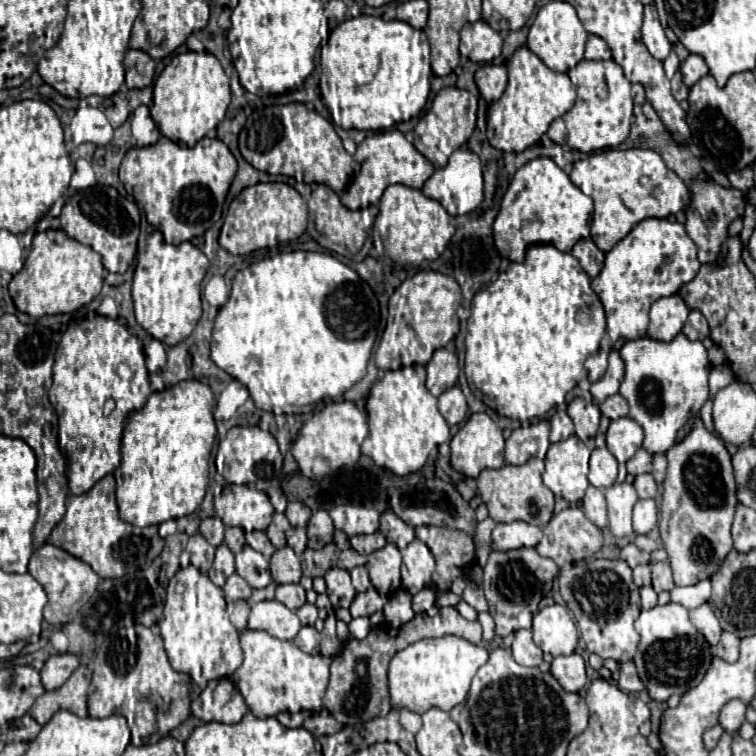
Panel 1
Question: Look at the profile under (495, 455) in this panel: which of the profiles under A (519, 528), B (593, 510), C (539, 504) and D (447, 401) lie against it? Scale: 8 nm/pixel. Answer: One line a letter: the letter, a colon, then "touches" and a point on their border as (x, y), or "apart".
A: apart
B: apart
C: touches (488, 468)
D: touches (463, 422)

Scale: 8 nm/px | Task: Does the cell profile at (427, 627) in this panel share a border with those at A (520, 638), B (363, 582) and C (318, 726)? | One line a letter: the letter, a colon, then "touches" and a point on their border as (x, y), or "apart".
A: apart
B: apart
C: touches (334, 717)

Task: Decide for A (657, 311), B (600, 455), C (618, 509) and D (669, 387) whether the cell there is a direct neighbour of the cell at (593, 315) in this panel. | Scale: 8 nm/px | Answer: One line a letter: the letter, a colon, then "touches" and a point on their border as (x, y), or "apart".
A: apart
B: apart
C: apart
D: apart

